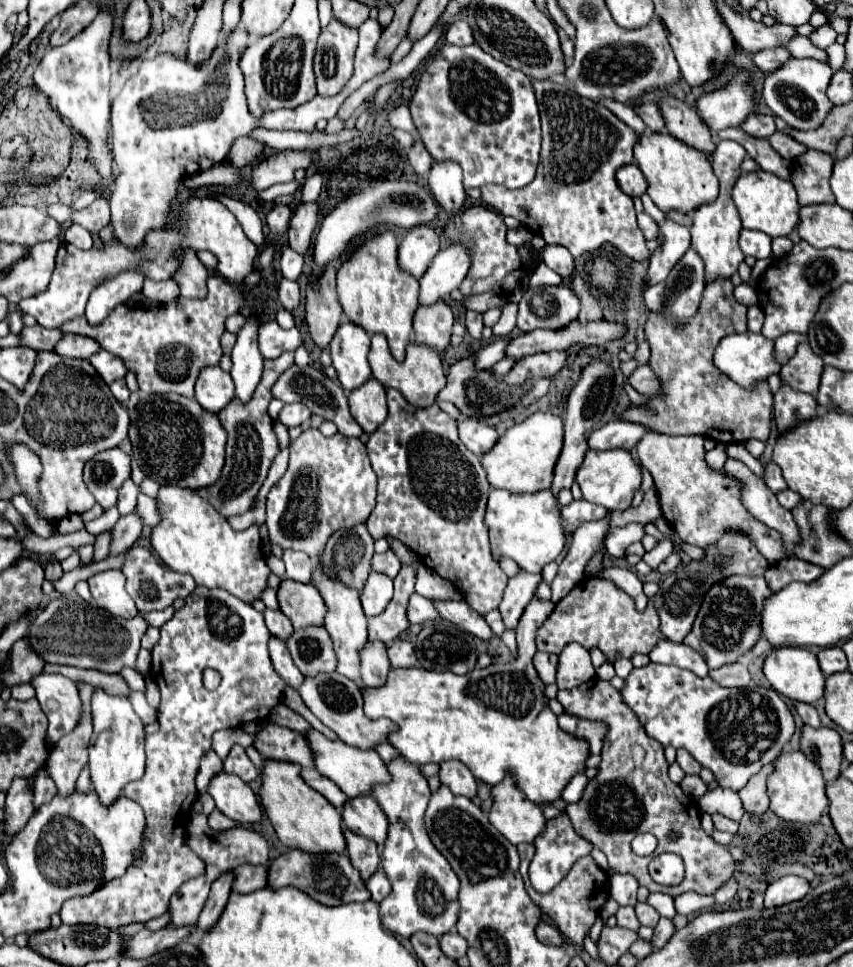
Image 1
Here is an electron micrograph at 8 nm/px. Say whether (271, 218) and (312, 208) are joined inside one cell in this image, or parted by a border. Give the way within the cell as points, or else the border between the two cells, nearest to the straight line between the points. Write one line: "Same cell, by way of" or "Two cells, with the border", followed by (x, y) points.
Two cells, with the border (285, 237), (287, 232), (290, 230), (290, 223), (293, 217), (293, 207)

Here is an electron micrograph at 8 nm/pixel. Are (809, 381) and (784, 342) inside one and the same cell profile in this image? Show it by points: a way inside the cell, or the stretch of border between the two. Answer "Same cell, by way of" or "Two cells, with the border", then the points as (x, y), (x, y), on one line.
Two cells, with the border (781, 366), (784, 366), (786, 363), (788, 363), (790, 359), (792, 359), (792, 357), (794, 357), (795, 352), (798, 350), (799, 344), (809, 344)

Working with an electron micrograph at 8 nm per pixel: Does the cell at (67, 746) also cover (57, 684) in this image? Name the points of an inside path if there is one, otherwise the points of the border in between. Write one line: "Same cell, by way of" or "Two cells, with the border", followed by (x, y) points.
Two cells, with the border (50, 747), (56, 745), (64, 735), (74, 731), (78, 726), (79, 720), (82, 718), (82, 700), (79, 698), (77, 684)

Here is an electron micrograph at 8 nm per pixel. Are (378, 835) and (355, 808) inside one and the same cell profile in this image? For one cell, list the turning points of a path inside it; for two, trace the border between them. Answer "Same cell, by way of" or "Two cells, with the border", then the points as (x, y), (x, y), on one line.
Same cell, by way of (372, 819)

